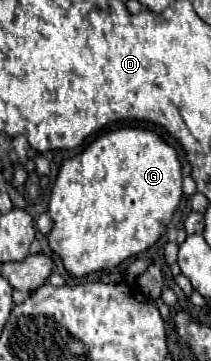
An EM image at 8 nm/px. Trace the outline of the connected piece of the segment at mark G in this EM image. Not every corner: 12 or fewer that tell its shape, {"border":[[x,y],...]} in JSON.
{"border":[[106,131],[60,167],[48,245],[74,277],[162,237],[182,165]]}

